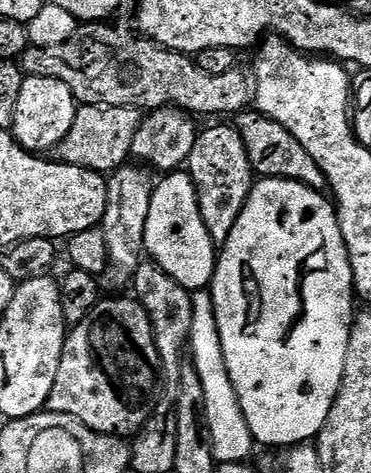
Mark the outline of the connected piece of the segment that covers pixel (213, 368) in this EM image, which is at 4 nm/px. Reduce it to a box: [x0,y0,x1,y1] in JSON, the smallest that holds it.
[189,289,253,444]

